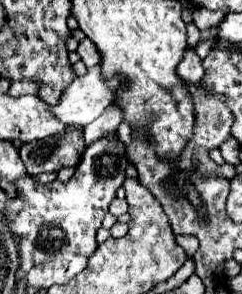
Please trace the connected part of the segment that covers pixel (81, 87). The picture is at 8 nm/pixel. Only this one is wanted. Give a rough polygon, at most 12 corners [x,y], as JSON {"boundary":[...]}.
{"boundary":[[89,68],[49,112],[85,126],[113,104],[113,82]]}

